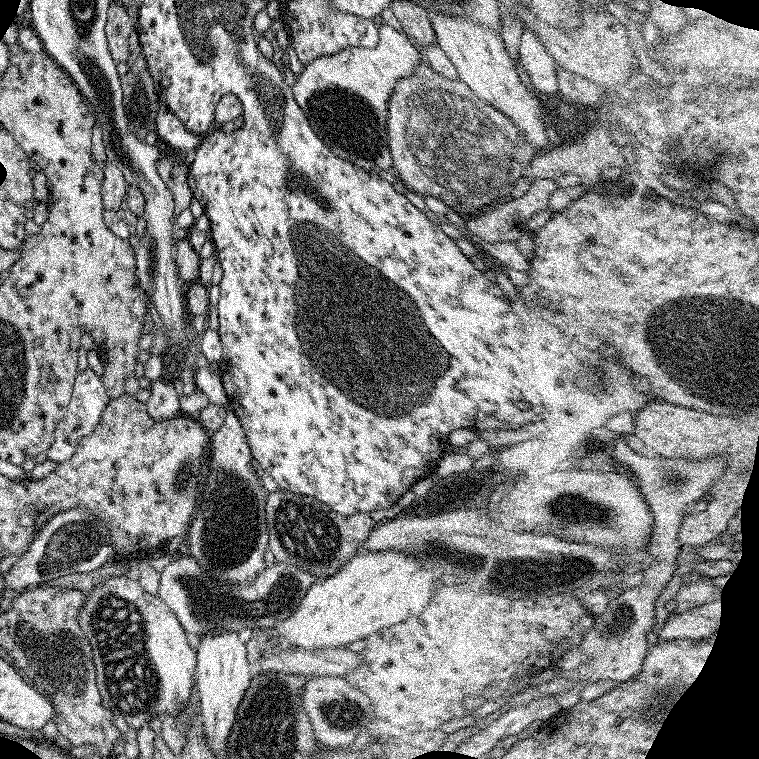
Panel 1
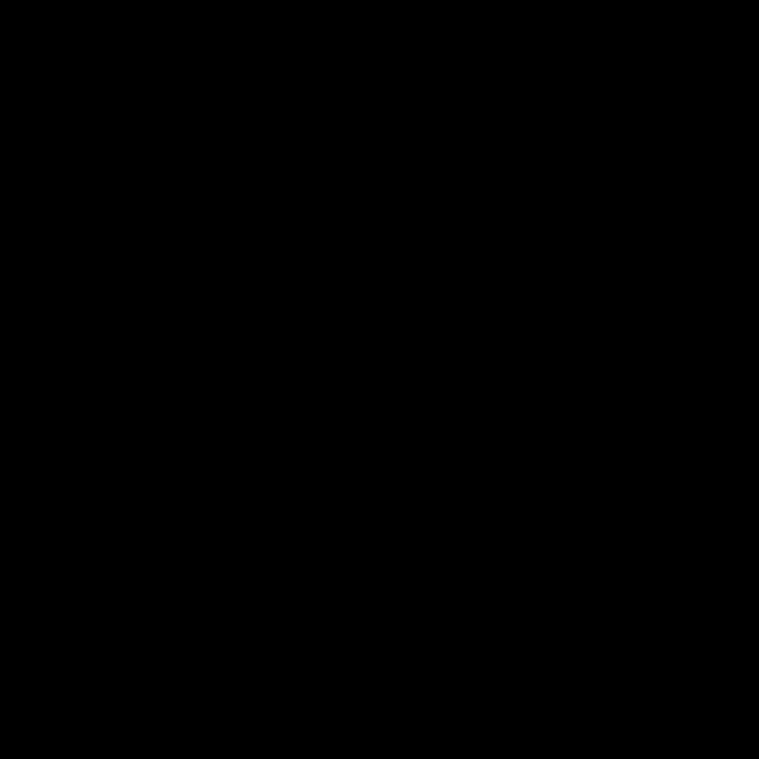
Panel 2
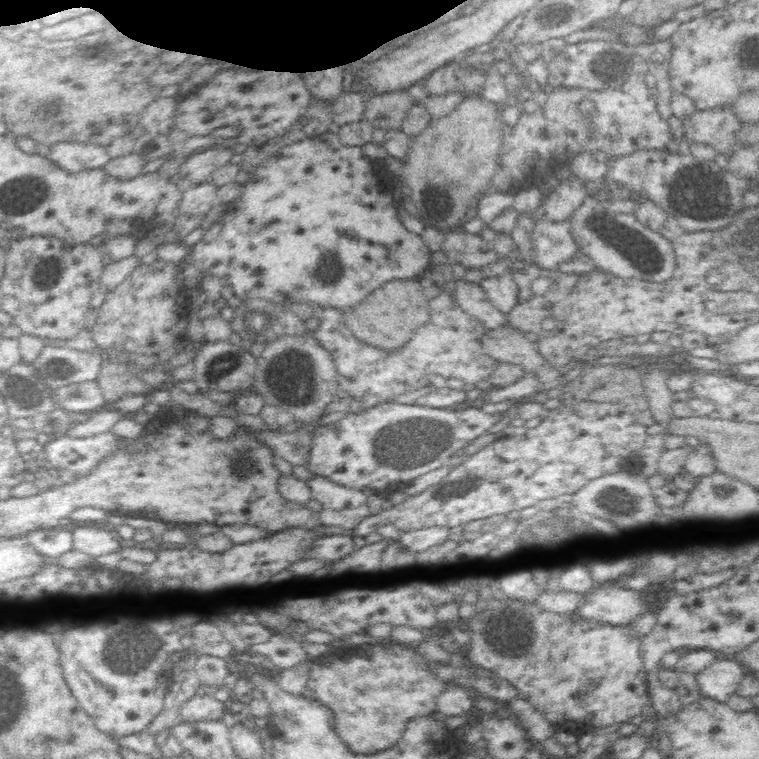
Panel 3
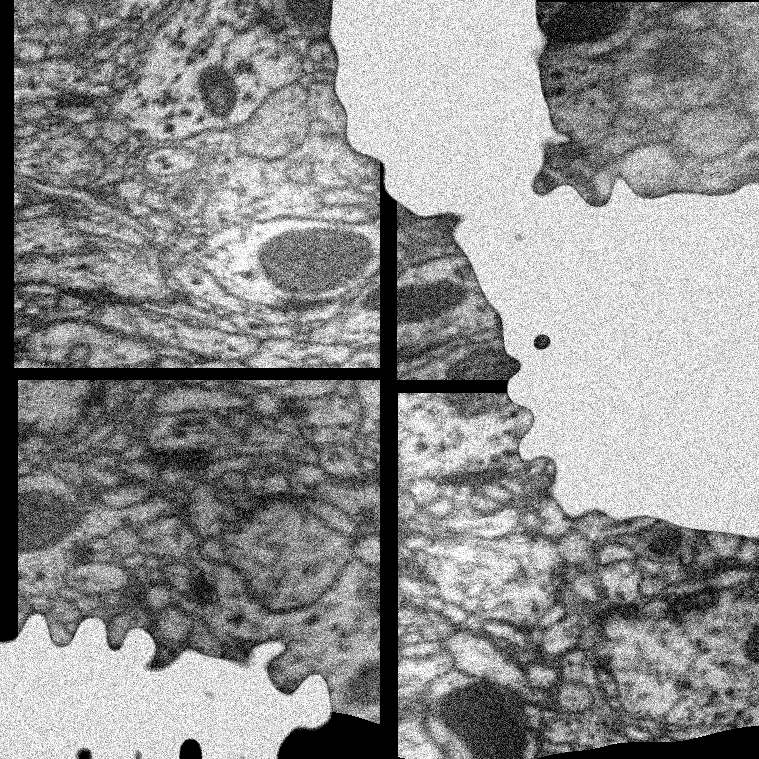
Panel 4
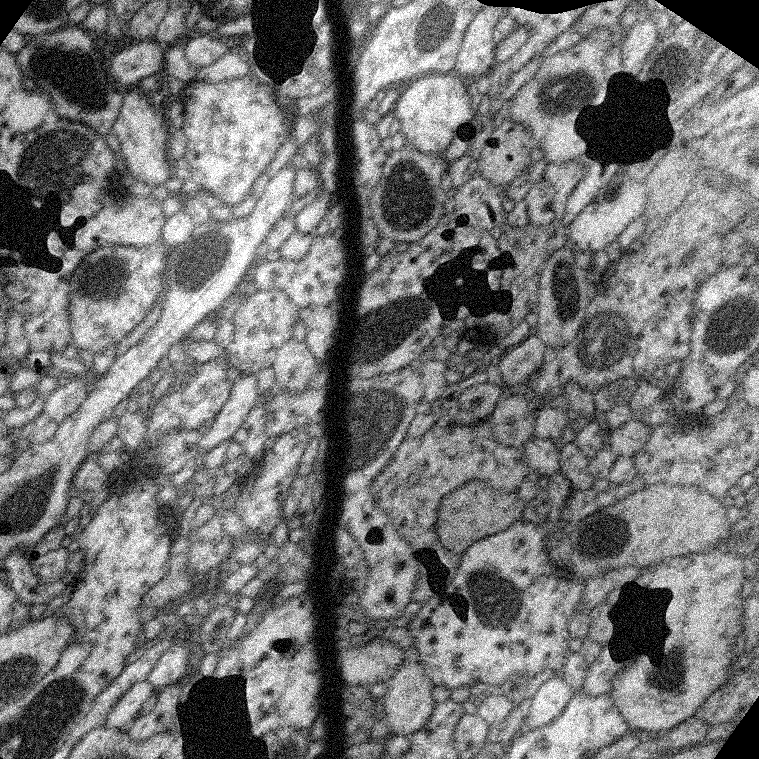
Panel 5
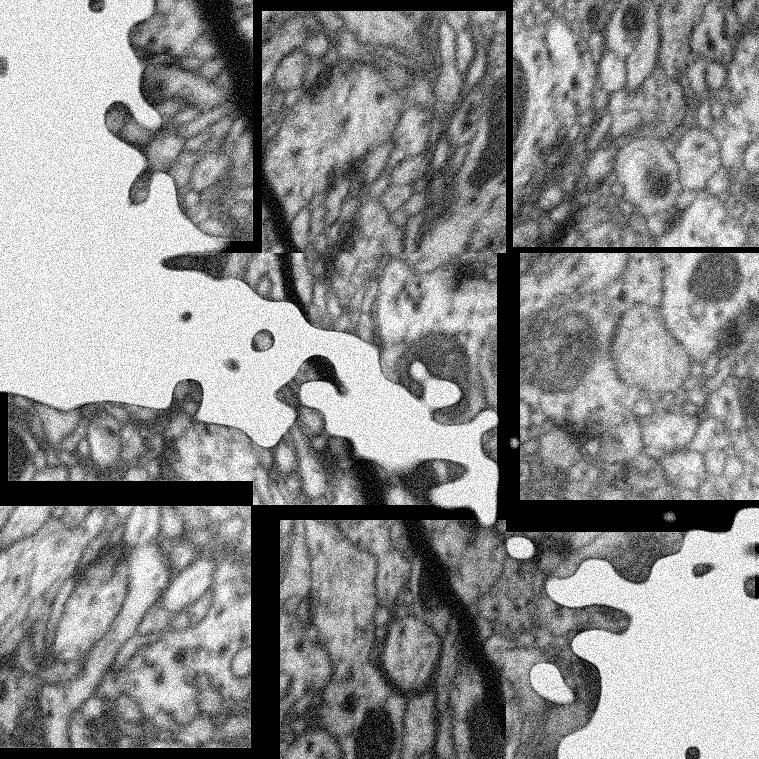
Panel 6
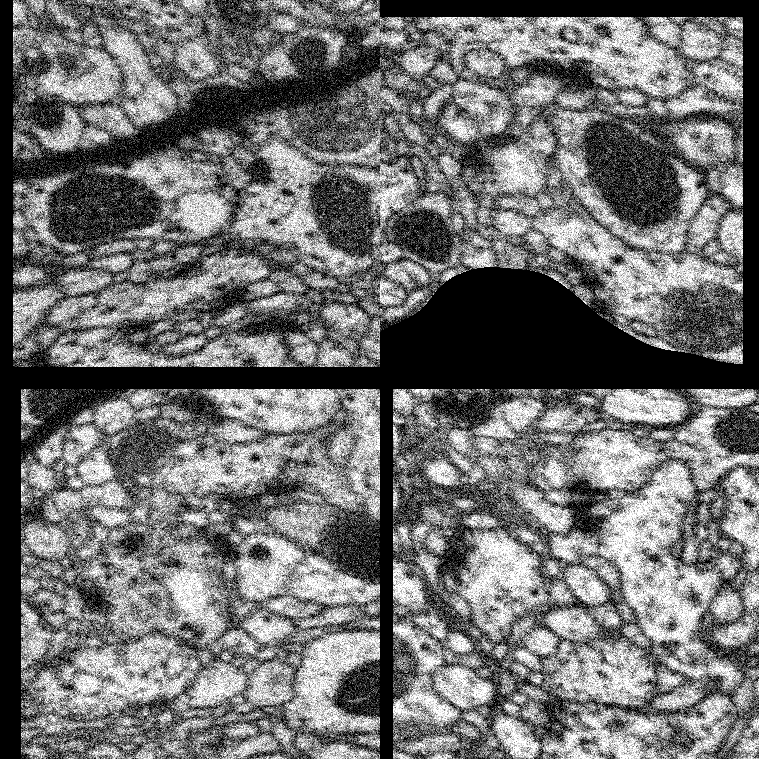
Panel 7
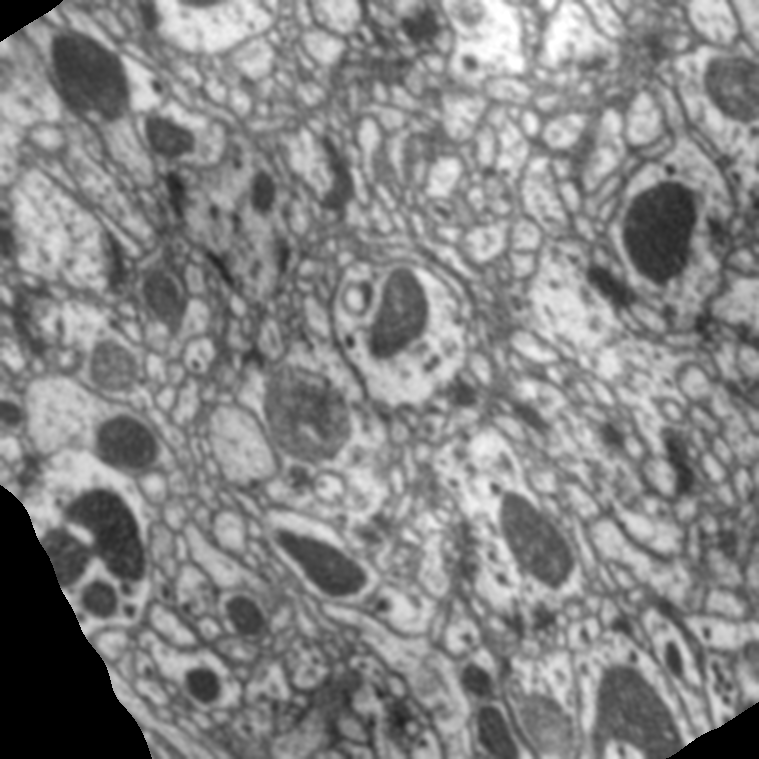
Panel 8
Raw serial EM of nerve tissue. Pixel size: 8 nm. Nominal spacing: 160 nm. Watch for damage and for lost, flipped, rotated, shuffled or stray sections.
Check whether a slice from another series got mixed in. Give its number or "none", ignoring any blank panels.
1

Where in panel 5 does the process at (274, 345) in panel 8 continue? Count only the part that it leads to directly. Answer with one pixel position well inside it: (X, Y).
(481, 399)

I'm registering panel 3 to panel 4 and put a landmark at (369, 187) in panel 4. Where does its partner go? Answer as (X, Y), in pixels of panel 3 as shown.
(471, 375)

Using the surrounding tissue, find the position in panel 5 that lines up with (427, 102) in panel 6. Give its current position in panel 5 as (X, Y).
(177, 609)

